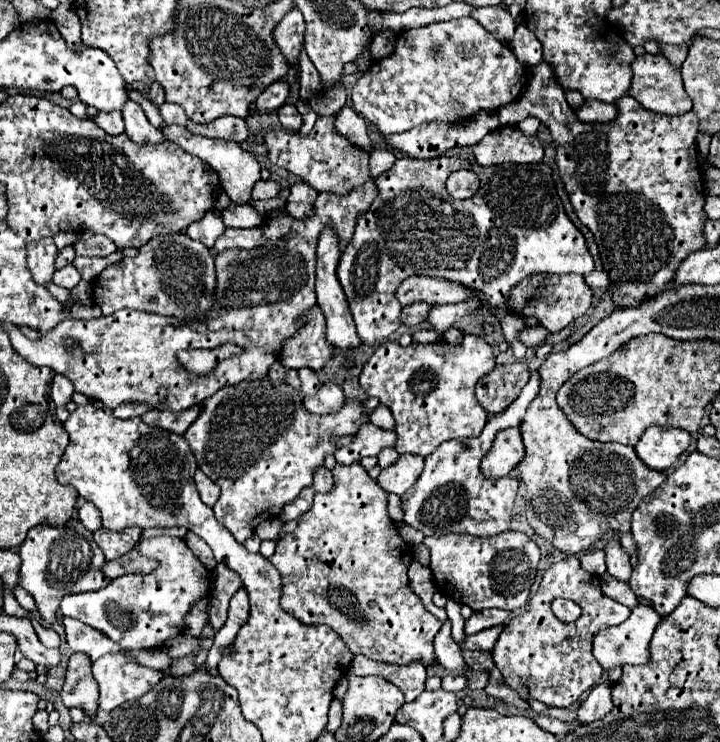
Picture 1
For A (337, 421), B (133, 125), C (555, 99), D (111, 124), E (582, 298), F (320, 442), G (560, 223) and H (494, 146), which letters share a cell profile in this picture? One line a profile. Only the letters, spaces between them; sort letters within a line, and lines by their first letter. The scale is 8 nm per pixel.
A F
B
C
D
E
G
H

